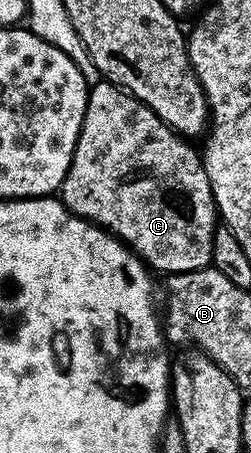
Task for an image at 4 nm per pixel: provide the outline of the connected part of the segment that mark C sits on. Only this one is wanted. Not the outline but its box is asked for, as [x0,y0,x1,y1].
[58,81,218,275]

